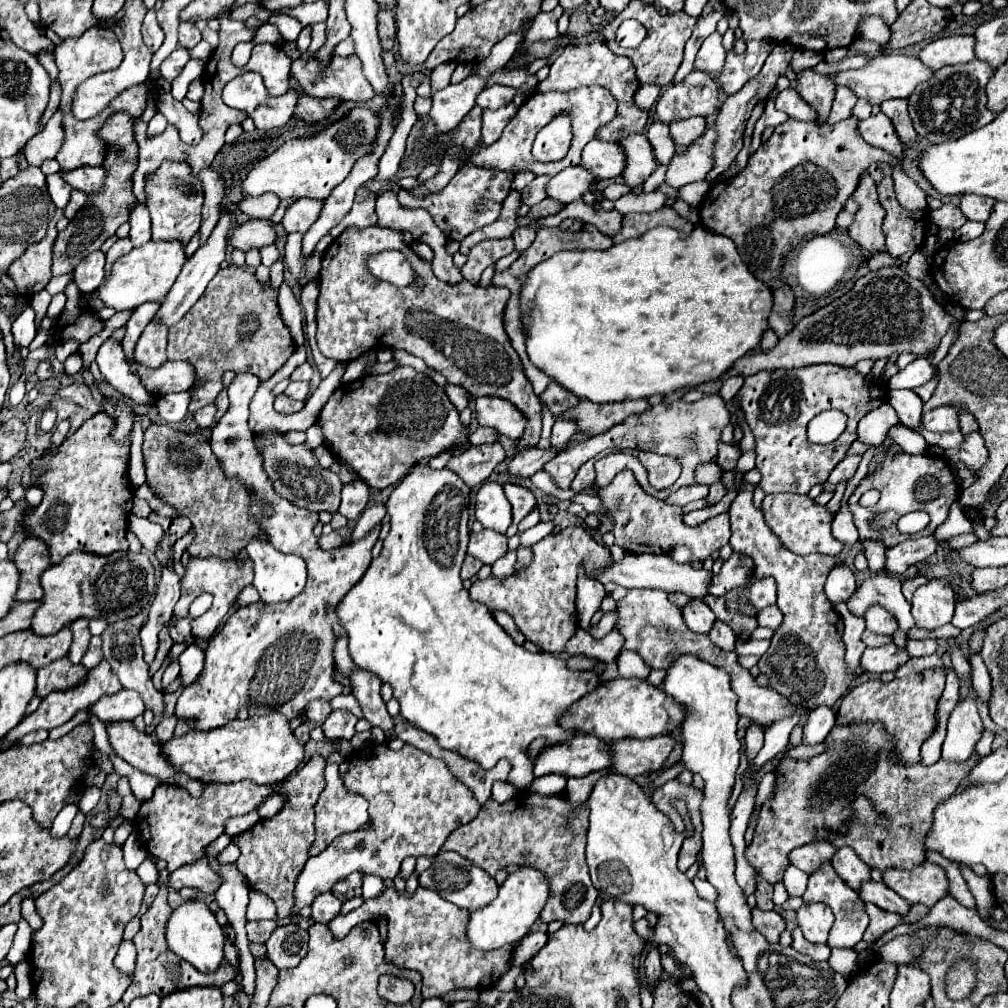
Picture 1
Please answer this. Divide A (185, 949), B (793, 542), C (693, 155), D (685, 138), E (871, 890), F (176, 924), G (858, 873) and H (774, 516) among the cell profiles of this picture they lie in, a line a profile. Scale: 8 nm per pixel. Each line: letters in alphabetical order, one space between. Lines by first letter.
A F
B H
C
D
E
G

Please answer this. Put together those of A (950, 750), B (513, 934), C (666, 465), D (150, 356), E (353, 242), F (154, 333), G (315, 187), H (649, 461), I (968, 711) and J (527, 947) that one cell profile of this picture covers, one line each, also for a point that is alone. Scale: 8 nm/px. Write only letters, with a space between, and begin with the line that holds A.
A I
B
C H
D F
E
G
J

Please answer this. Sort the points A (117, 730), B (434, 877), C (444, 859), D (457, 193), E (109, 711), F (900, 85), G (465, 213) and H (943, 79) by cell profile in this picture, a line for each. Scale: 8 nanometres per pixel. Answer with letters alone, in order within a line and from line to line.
A
B C
D G
E
F
H

